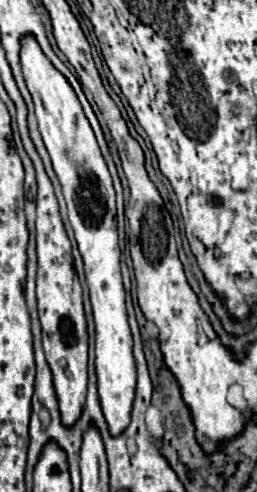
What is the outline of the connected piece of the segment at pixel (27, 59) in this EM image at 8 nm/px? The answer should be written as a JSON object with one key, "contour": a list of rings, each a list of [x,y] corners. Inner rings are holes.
{"contour":[[[33,35],[21,39],[21,69],[27,89],[35,103],[35,115],[45,147],[51,155],[53,169],[63,187],[63,195],[69,209],[69,221],[75,231],[75,239],[85,261],[85,277],[91,293],[95,322],[95,370],[99,399],[103,415],[109,423],[111,435],[119,435],[131,421],[131,407],[135,397],[135,361],[133,361],[133,339],[127,323],[125,289],[119,269],[119,243],[117,243],[117,211],[115,211],[115,189],[107,169],[107,163],[97,145],[95,133],[83,107],[65,79],[53,63],[43,55]]]}

